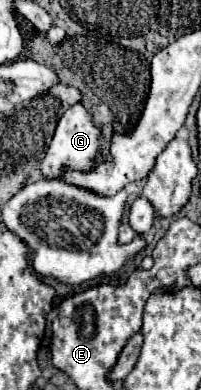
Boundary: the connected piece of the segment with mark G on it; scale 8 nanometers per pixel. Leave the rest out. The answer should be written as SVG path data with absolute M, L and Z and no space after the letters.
M77 102L77 104L69 106L65 110L65 114L61 116L61 120L57 122L53 140L41 162L41 174L45 178L53 180L53 178L63 176L63 168L77 170L77 172L89 172L97 166L99 156L101 156L101 128L93 122L91 112L81 102Z

